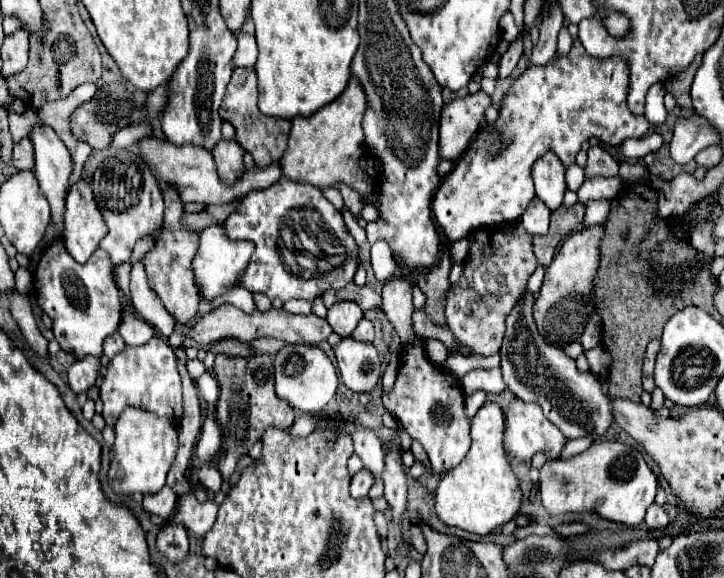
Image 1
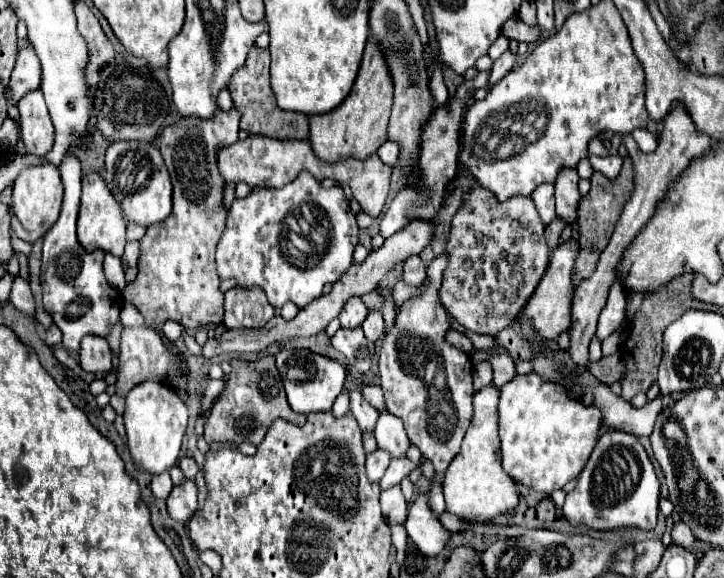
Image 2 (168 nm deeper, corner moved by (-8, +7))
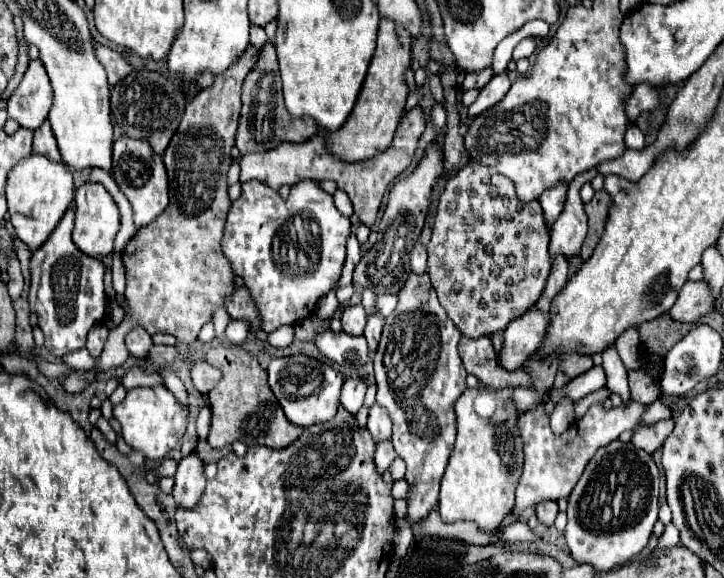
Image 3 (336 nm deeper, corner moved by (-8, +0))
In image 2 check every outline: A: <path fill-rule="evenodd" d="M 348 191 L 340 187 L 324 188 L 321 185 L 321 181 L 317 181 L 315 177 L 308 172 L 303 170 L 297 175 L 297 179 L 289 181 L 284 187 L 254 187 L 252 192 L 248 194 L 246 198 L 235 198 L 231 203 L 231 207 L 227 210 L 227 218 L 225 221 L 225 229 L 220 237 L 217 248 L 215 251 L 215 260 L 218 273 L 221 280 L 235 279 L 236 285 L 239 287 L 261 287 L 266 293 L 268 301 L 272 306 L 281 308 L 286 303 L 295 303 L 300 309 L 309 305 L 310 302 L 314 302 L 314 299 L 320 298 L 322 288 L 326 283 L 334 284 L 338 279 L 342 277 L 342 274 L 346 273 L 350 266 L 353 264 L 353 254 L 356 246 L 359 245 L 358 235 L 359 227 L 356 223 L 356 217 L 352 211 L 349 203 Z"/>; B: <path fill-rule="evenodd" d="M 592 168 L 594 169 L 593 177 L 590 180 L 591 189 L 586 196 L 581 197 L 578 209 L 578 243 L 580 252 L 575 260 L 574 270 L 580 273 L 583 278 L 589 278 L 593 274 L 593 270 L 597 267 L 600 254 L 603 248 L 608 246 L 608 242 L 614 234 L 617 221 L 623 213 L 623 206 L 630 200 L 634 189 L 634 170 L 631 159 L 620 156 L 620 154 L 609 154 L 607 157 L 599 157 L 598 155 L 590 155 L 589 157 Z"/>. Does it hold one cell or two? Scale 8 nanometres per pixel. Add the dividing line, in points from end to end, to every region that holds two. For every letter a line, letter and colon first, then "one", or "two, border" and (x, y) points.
A: one
B: two, border (624, 159), (619, 173), (614, 178), (608, 178), (598, 171), (594, 172)

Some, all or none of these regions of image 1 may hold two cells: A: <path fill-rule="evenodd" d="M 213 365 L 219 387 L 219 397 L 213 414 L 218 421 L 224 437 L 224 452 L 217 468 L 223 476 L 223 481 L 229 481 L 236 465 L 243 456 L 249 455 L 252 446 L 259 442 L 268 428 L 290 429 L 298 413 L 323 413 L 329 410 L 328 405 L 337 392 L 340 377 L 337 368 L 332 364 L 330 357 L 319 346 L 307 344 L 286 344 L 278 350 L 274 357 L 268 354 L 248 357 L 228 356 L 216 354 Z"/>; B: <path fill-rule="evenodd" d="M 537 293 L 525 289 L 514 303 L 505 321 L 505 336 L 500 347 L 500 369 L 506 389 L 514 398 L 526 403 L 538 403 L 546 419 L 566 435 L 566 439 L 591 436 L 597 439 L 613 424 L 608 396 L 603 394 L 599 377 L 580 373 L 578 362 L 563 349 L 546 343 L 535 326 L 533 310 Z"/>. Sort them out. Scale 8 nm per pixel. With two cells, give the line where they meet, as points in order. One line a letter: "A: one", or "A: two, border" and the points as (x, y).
A: two, border (274, 357), (272, 366), (275, 392), (291, 405), (296, 412)
B: one

